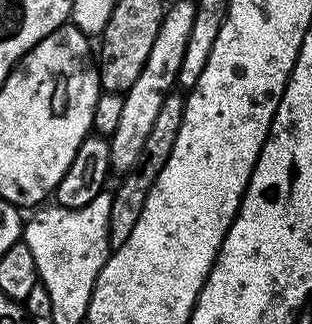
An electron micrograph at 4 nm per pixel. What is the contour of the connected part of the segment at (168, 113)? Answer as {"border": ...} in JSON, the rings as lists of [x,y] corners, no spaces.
{"border":[[[170,93],[162,101],[162,109],[158,109],[158,118],[154,120],[154,125],[146,136],[146,142],[142,144],[142,153],[138,153],[138,159],[134,161],[132,168],[123,172],[121,179],[124,180],[111,192],[113,204],[110,206],[109,215],[109,245],[112,249],[121,247],[126,237],[130,237],[138,217],[142,217],[142,205],[146,205],[146,197],[158,173],[162,173],[170,157],[170,149],[174,149],[174,141],[178,141],[178,129],[182,129],[185,96],[176,94]]]}

